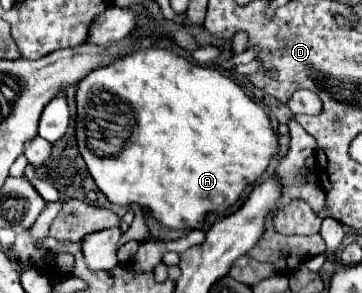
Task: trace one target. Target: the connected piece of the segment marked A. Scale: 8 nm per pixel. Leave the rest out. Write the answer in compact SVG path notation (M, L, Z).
M152 48L152 50L130 52L122 58L118 58L112 66L104 66L104 68L98 68L98 70L90 72L78 84L76 104L78 104L76 138L78 138L80 154L86 160L86 166L90 170L90 176L94 178L96 186L106 194L106 198L112 204L118 204L118 206L124 206L124 208L128 208L132 204L138 204L142 210L148 210L150 216L156 222L160 222L166 230L198 230L198 228L202 228L202 224L206 220L206 214L215 213L218 216L223 216L227 208L242 196L242 192L260 178L260 174L268 168L270 160L278 154L278 136L270 126L268 114L256 102L252 102L238 84L234 84L230 78L226 78L218 70L198 66L198 64L190 64L188 60L176 56L170 50Z

